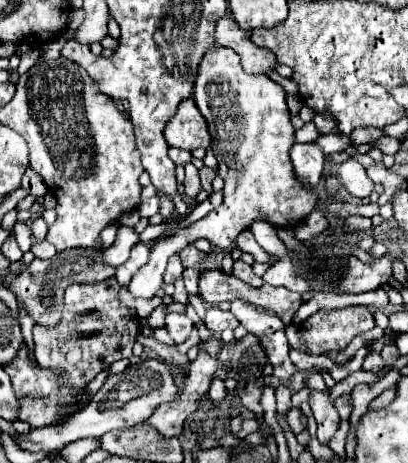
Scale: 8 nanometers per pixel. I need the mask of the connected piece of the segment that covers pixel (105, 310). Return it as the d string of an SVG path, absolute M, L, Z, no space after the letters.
M115 278L95 284L73 284L63 296L65 308L61 322L57 322L53 330L47 326L33 326L35 360L39 366L47 366L65 374L65 378L59 378L61 384L83 388L115 360L131 358L131 348L141 324L135 310L119 302L119 290L121 286Z

